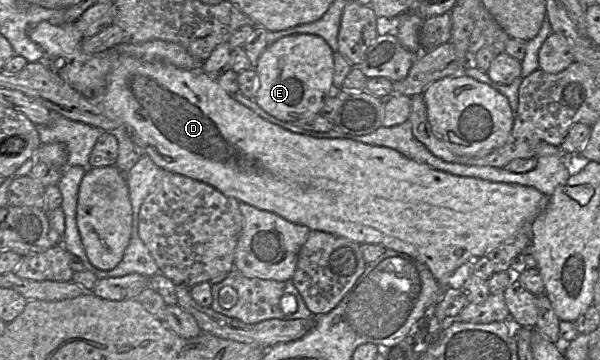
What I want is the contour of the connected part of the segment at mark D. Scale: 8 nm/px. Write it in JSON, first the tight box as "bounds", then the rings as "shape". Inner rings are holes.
{"bounds":[28,21,548,288],"shape":[[[41,21],[28,31],[28,36],[44,50],[46,60],[52,64],[54,69],[57,69],[59,77],[91,103],[101,104],[119,117],[131,140],[143,150],[144,155],[148,155],[157,166],[166,172],[177,173],[209,184],[227,197],[235,198],[239,202],[247,203],[261,210],[273,212],[292,223],[304,225],[310,230],[340,236],[359,245],[377,244],[385,249],[406,254],[425,264],[443,288],[450,288],[448,287],[448,279],[457,268],[464,263],[485,256],[491,248],[513,237],[522,227],[529,227],[546,205],[548,197],[530,186],[460,177],[435,170],[426,164],[417,163],[391,148],[367,145],[348,139],[319,139],[291,132],[261,118],[250,108],[236,101],[219,85],[217,78],[211,77],[203,69],[182,69],[167,62],[141,60],[132,56],[121,55],[114,50],[114,47],[105,52],[88,56],[81,49],[84,36],[75,23],[52,24],[48,21]]]}

